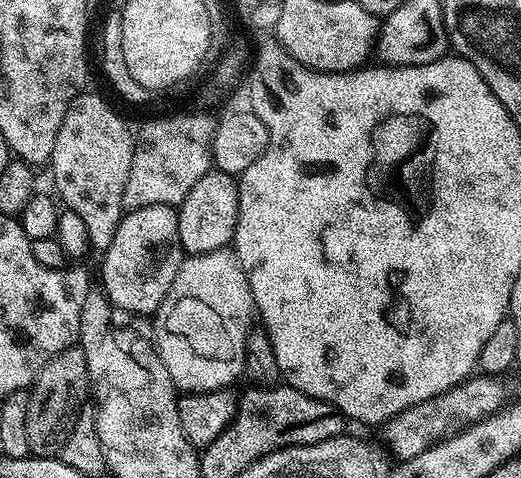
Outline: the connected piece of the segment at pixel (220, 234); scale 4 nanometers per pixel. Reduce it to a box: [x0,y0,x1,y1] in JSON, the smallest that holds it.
[178,169,238,255]

